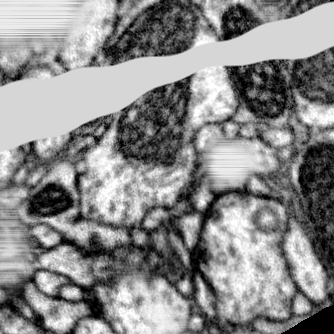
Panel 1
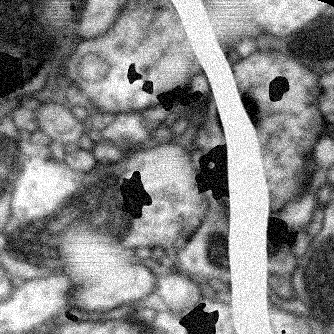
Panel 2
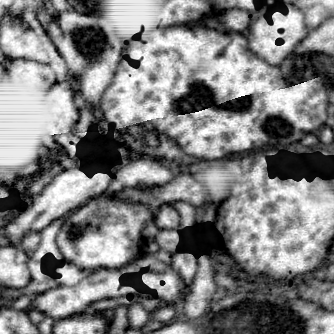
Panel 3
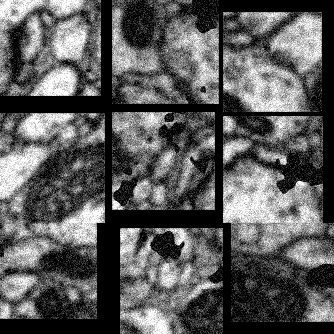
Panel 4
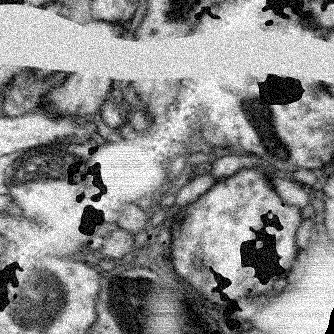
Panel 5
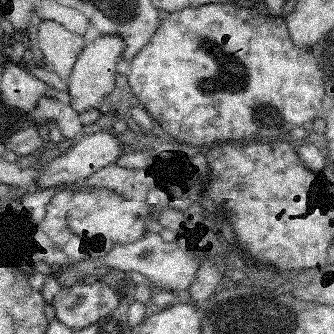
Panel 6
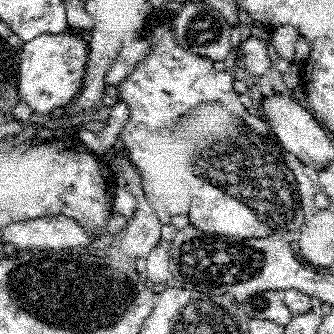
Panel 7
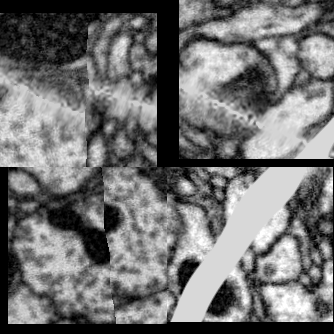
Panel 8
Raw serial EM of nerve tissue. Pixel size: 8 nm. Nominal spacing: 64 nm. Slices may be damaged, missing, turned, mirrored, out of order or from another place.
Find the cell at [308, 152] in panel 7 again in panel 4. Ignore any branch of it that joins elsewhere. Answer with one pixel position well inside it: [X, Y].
[56, 91]

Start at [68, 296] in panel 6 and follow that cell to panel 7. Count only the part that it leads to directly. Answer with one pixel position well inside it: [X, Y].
[296, 302]

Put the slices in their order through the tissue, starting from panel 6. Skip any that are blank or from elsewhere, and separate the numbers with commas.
6, 3, 8, 5, 4, 2, 1, 7

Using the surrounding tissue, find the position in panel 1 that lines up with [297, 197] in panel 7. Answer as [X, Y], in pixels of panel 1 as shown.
[158, 3]

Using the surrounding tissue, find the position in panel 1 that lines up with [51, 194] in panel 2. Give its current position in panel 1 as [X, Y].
[201, 94]

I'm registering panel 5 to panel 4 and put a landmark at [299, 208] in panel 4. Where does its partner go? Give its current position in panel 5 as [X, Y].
[280, 241]

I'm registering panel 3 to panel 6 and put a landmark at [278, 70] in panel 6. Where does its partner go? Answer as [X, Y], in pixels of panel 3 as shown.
[247, 85]

